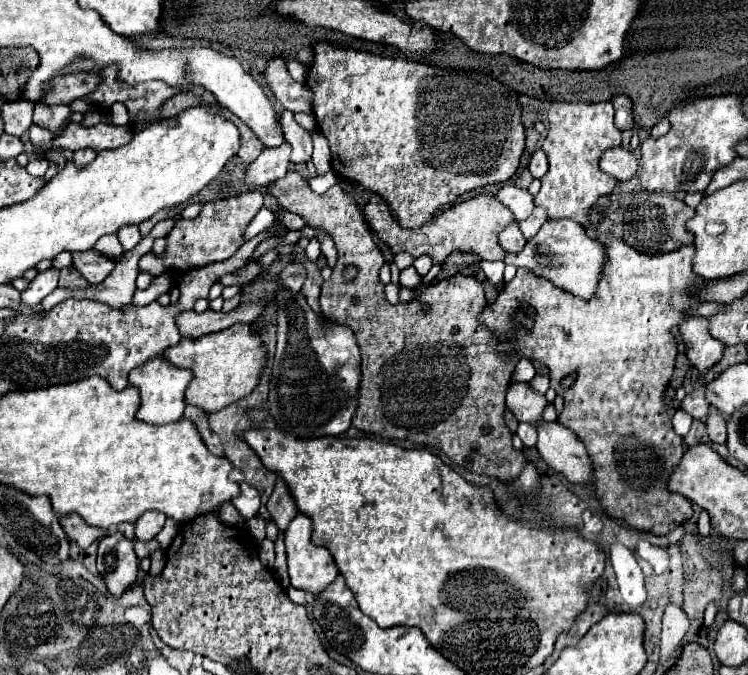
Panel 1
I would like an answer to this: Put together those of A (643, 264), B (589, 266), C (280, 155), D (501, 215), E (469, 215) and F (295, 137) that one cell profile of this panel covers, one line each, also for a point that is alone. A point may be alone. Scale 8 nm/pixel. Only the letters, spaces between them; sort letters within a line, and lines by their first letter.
A
B
C
D E
F

